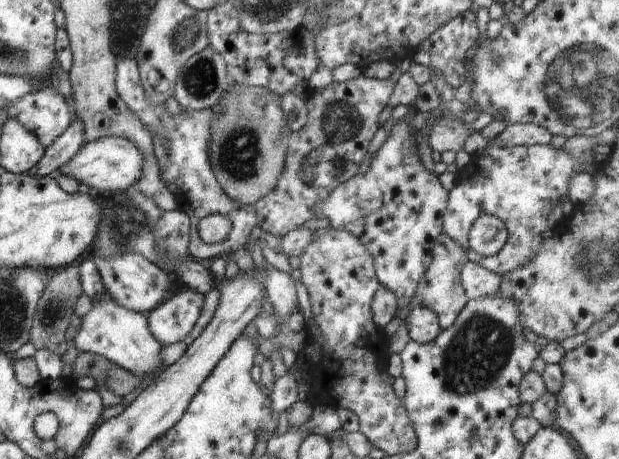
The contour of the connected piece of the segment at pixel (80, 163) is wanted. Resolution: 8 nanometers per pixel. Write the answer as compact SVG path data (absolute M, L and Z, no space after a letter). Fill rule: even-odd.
M106 136L85 143L60 172L106 195L123 192L138 183L143 174L143 165L143 153L136 144L125 137Z

